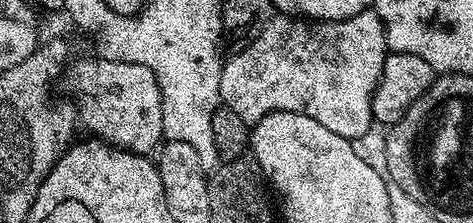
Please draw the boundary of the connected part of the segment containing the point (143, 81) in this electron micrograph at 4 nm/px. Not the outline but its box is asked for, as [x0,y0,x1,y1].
[64,59,164,153]

